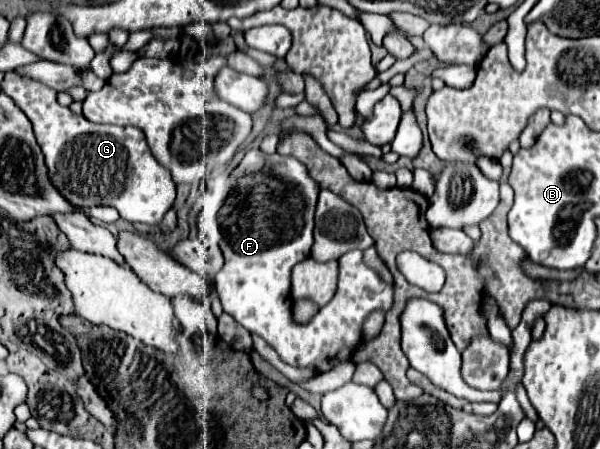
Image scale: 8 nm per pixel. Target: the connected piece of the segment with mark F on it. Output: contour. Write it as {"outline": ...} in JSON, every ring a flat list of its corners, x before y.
{"outline":[[249,149,223,183,219,179,209,181,199,199,199,221,215,219,221,233,219,247,225,263,215,275,215,291,223,311,247,331,263,337,285,363,293,367,311,365,323,373,351,357,361,343,361,325,371,311,391,309,393,285,383,283,363,263,361,251,349,251,339,259,339,285,333,299,307,325,293,323,289,295,291,269,309,257,317,197,319,185,297,159]]}

